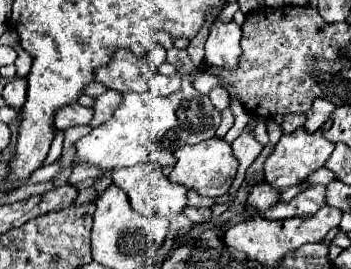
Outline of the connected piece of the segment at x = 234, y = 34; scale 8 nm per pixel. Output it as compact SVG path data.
M213 23L207 43L205 61L225 71L235 71L241 57L241 27L237 23Z

